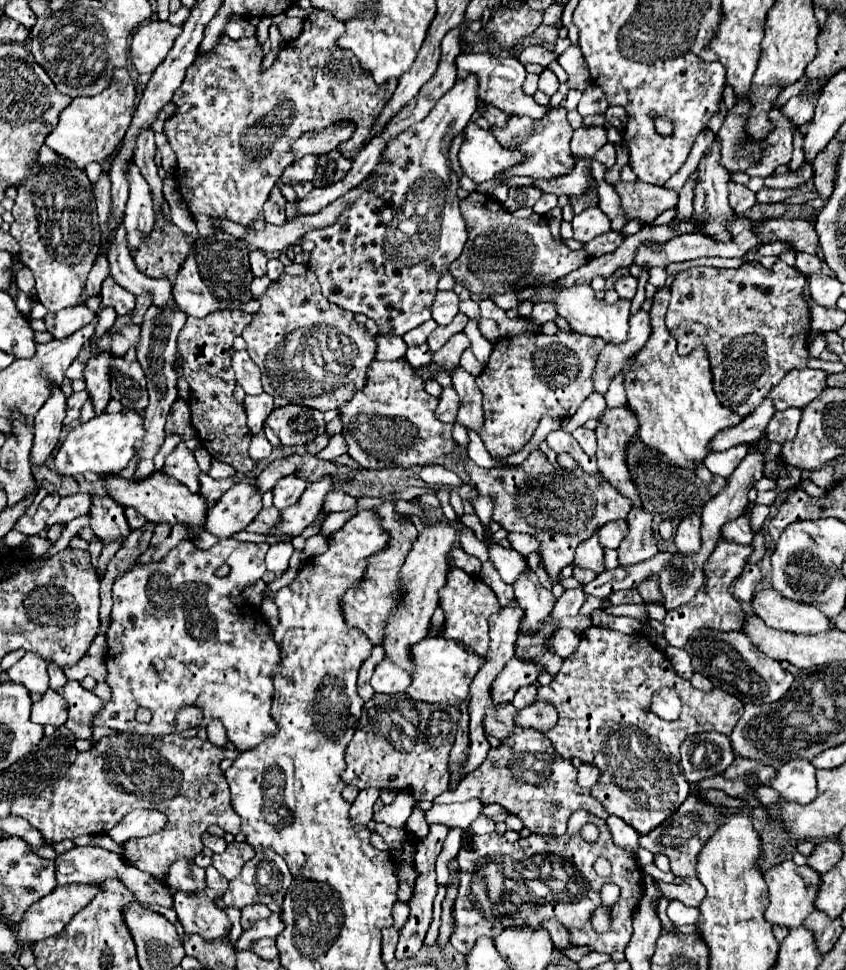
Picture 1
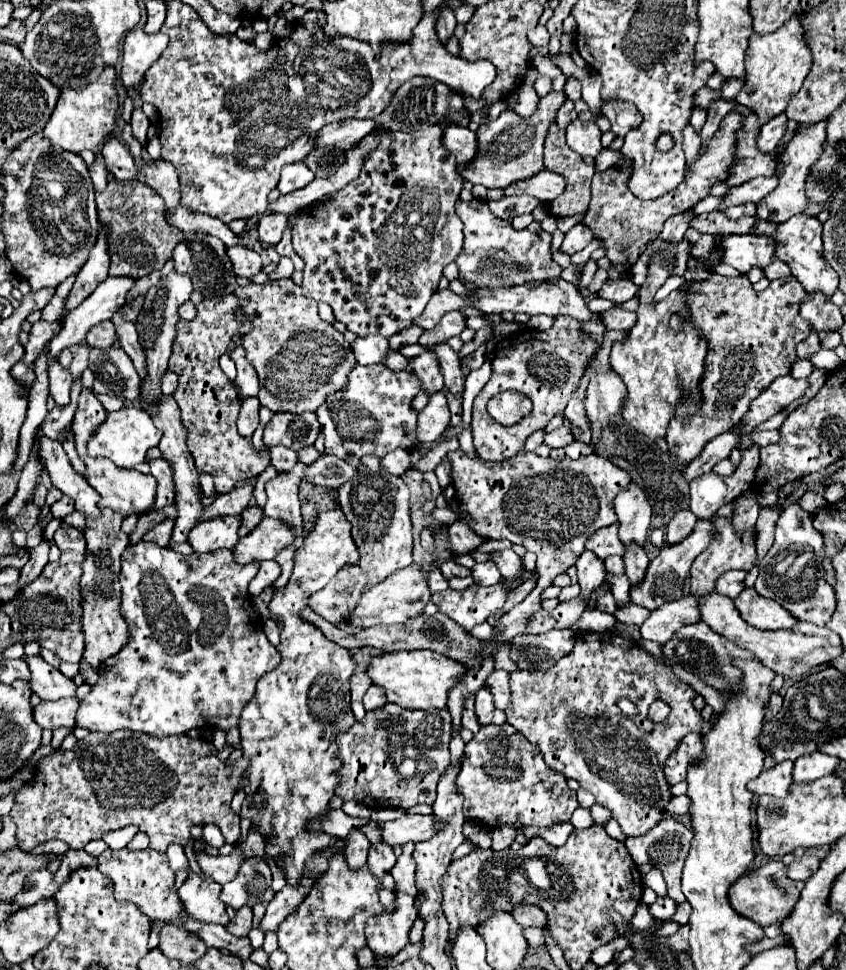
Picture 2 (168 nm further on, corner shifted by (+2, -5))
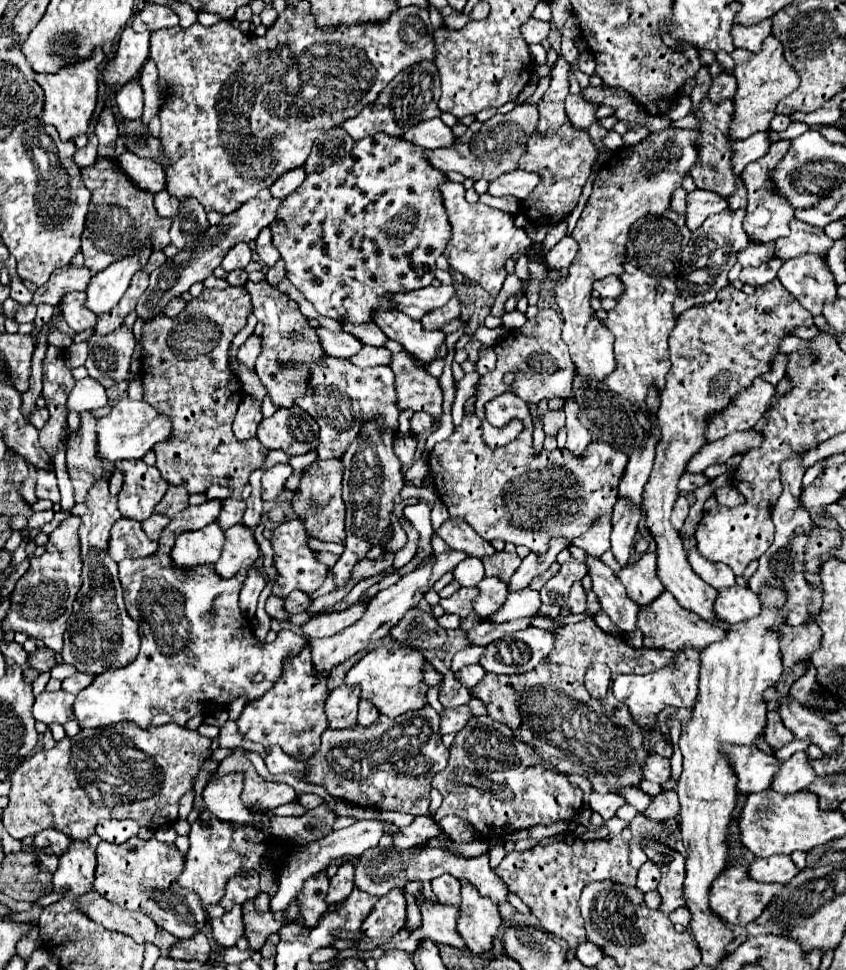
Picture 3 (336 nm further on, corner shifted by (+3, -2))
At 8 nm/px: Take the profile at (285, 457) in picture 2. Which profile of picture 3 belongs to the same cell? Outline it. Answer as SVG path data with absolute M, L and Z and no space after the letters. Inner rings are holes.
M256 470L252 476L250 476L250 486L252 486L252 494L248 496L246 504L246 512L244 512L244 518L242 518L242 524L246 528L250 528L252 532L258 528L260 524L260 518L262 518L262 512L264 512L264 504L262 504L262 498L260 498L260 478L262 478L262 470Z

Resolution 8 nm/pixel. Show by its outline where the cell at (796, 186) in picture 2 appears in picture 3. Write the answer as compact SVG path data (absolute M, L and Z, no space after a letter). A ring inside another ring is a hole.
M780 140L780 142L774 142L774 146L768 148L768 152L758 158L756 162L750 162L740 178L746 186L746 192L748 192L748 206L746 206L746 218L744 218L744 232L750 236L752 242L758 242L758 244L766 244L766 242L774 242L786 234L790 234L790 220L794 218L794 208L776 192L772 192L770 188L770 178L766 178L766 174L770 174L770 170L776 166L776 162L782 160L782 156L786 154L786 150L790 148L790 142L786 140Z

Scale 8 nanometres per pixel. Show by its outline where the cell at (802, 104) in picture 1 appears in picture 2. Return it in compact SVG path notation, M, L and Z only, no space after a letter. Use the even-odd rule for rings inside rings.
M781 113L761 127L759 141L757 141L759 149L771 153L777 147L777 143L783 139L785 133L787 133L787 117L785 117L785 113Z

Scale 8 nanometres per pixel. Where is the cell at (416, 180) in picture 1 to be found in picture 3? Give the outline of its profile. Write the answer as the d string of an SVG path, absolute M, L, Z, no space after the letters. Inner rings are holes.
M376 134L376 136L370 136L370 138L362 138L354 144L352 152L346 158L334 162L326 170L320 170L316 174L308 174L306 180L298 186L298 190L294 190L290 196L286 196L282 200L280 208L276 210L276 220L270 224L274 248L280 252L282 260L286 262L286 278L302 292L302 296L306 300L310 300L314 304L314 308L322 316L334 318L340 324L344 324L344 322L366 324L366 322L370 322L370 312L392 310L394 308L394 306L390 306L390 300L388 300L388 296L392 292L410 292L410 290L418 290L418 288L424 288L424 286L432 284L434 270L436 270L434 262L444 252L446 242L450 242L450 224L446 222L446 210L444 210L442 198L438 194L438 186L446 178L440 170L434 170L426 162L424 154L426 154L424 148L418 148L404 138L396 138L396 136L388 136L388 134Z

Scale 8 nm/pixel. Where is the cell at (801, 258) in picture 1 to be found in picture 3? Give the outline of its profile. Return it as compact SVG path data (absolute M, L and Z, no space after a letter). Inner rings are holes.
M772 258L770 262L762 264L758 268L742 268L742 272L740 272L738 278L740 278L742 284L762 286L762 284L766 284L766 282L770 282L770 280L776 278L776 272L780 270L782 264L783 262L780 258Z

